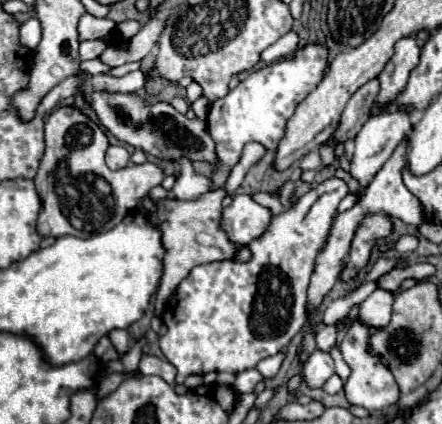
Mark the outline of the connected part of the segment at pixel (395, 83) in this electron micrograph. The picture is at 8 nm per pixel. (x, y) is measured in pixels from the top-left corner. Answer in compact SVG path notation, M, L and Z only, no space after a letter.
M414 37L400 39L394 49L394 57L388 61L384 71L380 73L380 93L376 97L376 105L384 105L384 101L392 101L400 89L408 83L408 73L418 65L420 49L414 41Z

